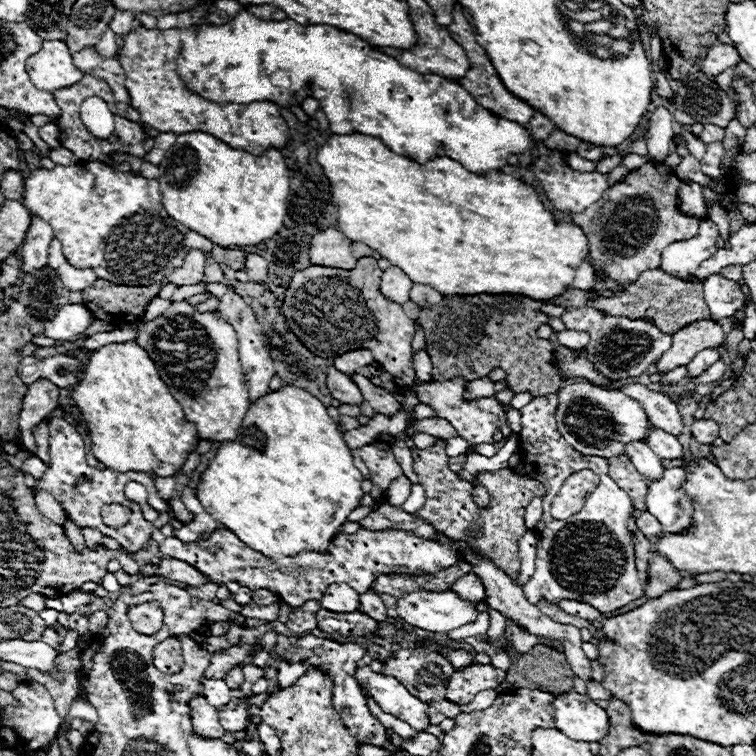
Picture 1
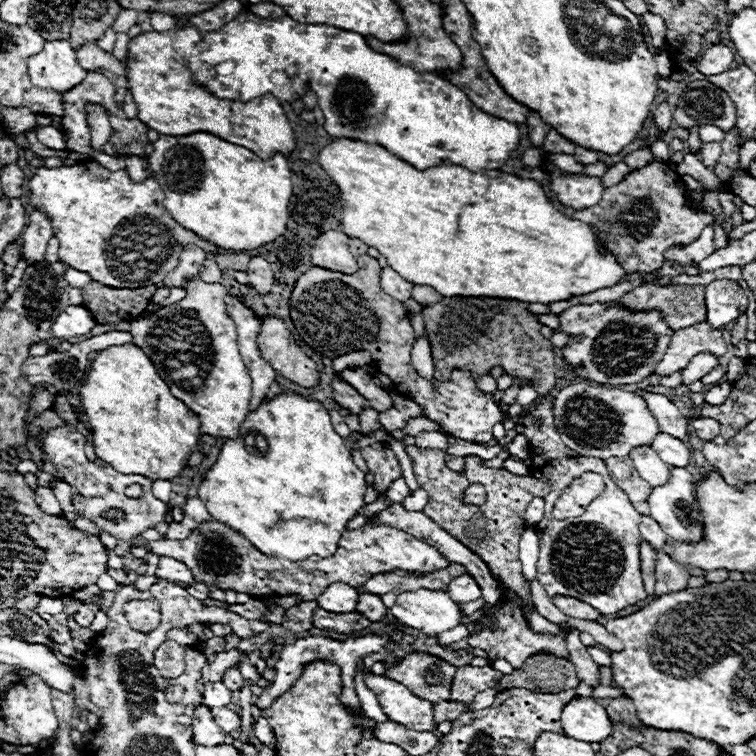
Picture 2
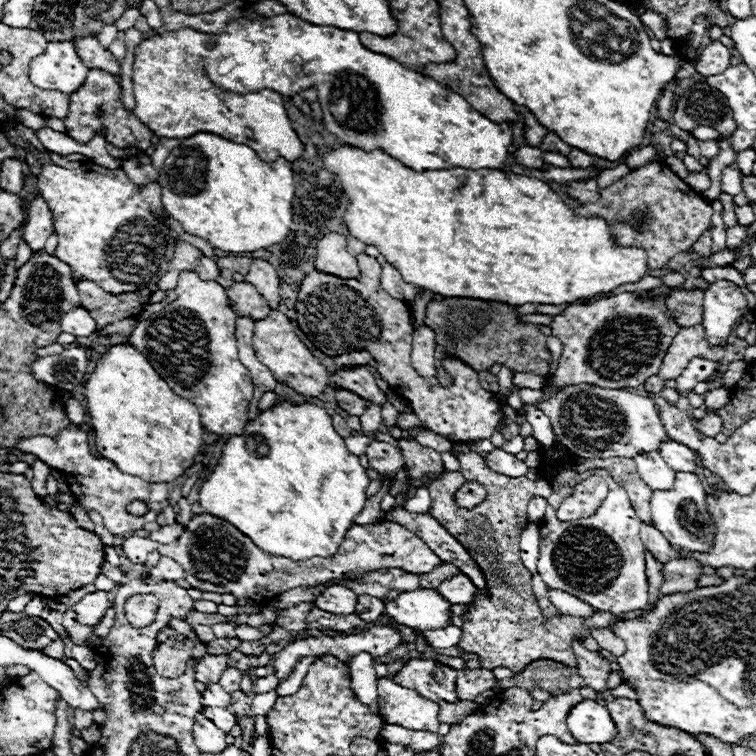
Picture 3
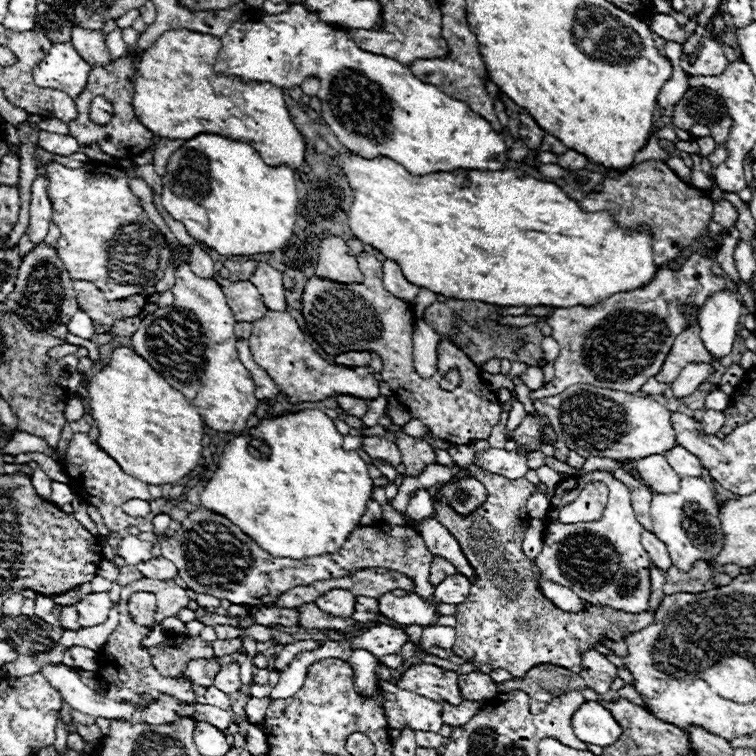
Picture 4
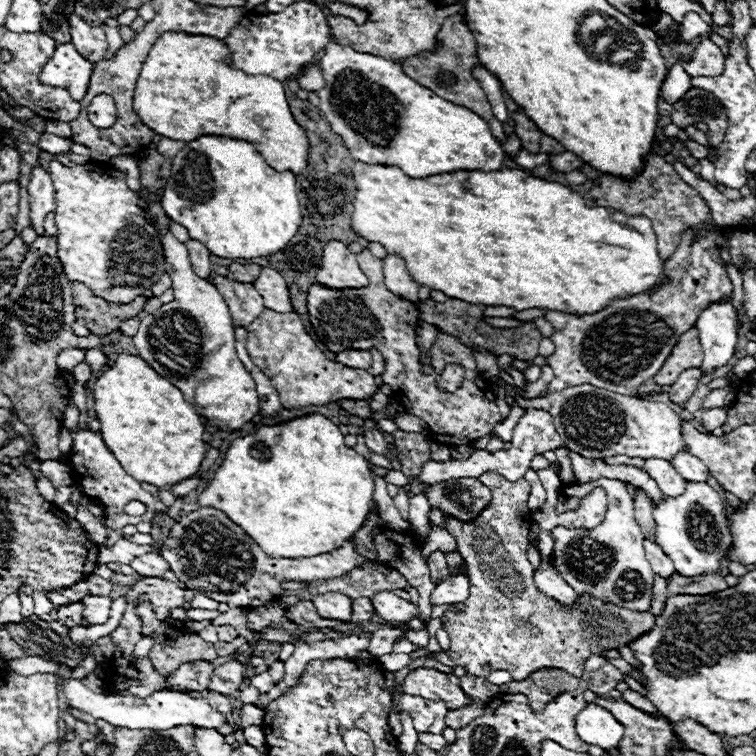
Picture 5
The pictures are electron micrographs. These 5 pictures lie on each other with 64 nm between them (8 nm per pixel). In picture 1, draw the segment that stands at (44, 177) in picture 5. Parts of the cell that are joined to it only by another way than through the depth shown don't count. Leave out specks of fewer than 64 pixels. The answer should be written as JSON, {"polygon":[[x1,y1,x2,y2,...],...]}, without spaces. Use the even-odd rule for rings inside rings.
{"polygon":[[34,216,32,220,32,228,28,230,28,236,22,244,22,252,20,252,20,270,22,272,34,272,34,270,42,270,48,266,48,246,52,242,54,234,52,228,40,220,38,216]]}

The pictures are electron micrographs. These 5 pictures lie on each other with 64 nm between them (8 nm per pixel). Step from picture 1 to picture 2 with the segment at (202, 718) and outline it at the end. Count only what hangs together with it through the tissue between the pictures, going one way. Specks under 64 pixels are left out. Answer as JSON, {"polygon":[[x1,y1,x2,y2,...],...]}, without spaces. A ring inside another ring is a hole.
{"polygon":[[200,704,196,706,196,712,194,712,194,740,198,744,208,744,208,746,216,746,216,744,224,744,224,732,222,728,216,724,214,720,214,714,210,712,208,706]]}

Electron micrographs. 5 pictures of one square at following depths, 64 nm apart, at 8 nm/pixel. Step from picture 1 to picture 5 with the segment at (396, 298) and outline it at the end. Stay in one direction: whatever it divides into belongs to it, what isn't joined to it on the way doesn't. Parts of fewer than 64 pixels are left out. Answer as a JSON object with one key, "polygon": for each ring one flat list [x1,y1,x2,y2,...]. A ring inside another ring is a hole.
{"polygon":[[396,256,384,258,384,282,386,282,386,288,390,292,394,292,396,296,404,296,410,302,418,300,420,284,416,284,408,276,408,270,406,270,402,258,396,258]]}

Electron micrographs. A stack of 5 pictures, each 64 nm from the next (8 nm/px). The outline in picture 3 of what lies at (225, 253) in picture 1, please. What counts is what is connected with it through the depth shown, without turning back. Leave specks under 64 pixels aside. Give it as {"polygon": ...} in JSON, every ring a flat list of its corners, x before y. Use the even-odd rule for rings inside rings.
{"polygon":[[222,256,218,258,218,266,220,268,226,268,226,270,232,270,232,272,240,272,240,274,248,274,248,268,250,268,250,258,246,256]]}

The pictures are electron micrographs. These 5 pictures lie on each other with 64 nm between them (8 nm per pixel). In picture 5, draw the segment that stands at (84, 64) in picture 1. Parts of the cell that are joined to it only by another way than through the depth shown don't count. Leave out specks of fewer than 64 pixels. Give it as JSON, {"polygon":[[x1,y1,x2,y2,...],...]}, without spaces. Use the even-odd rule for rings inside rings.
{"polygon":[[72,14,70,16,70,34,72,34,74,48,82,56,84,56,84,50,90,50,88,60,92,60,92,62,104,60,104,54,106,54,106,36,104,36,104,30,100,26,92,28,92,26,84,24,82,18]]}

